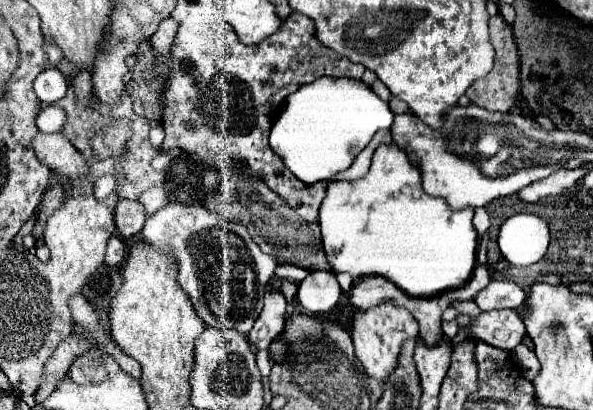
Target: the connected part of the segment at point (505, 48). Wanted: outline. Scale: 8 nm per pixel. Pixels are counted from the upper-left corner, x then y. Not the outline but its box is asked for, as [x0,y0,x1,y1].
[467,16,519,112]

